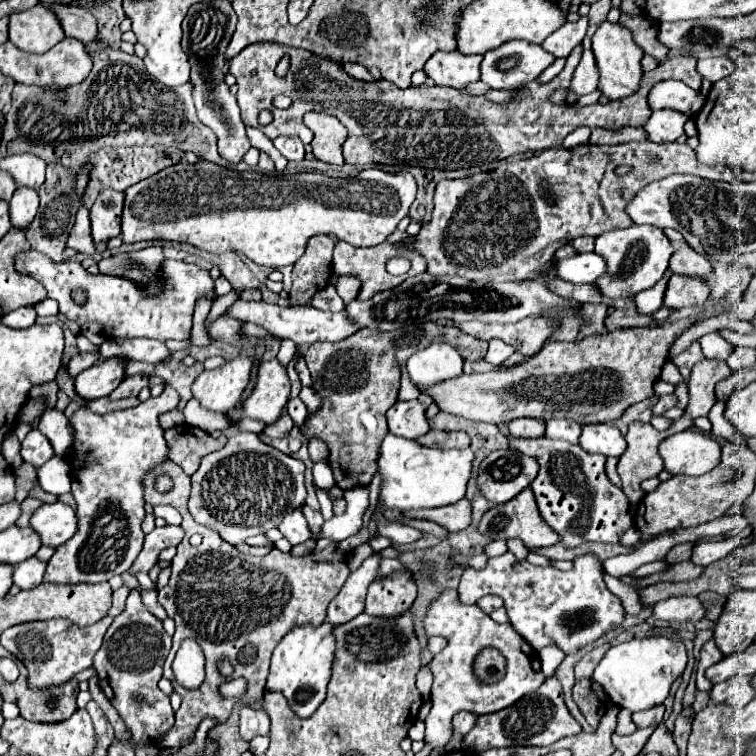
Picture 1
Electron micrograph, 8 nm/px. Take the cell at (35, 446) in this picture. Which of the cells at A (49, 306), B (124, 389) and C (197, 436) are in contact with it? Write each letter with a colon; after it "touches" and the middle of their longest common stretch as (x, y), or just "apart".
A: apart
B: apart
C: apart

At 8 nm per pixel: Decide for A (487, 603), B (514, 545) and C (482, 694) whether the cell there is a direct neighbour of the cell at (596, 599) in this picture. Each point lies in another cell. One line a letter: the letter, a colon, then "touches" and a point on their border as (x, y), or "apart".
A: touches (493, 595)
B: touches (515, 556)
C: touches (522, 636)

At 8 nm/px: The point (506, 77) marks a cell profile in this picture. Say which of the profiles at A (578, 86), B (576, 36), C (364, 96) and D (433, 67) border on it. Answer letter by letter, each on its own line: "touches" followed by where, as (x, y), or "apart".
A: apart
B: touches (547, 50)
C: touches (529, 82)
D: touches (479, 67)

